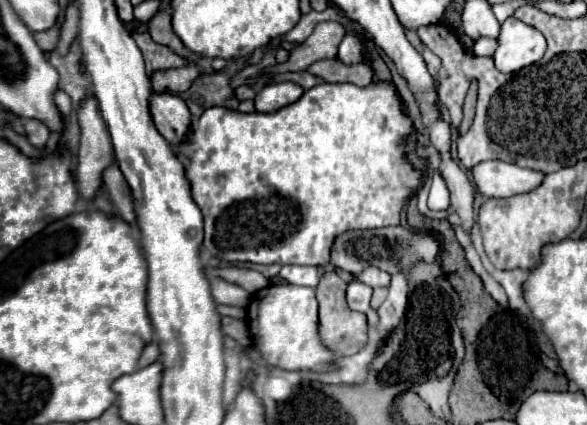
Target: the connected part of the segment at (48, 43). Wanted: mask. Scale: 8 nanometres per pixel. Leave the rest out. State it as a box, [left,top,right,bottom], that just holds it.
[34,16,62,52]

